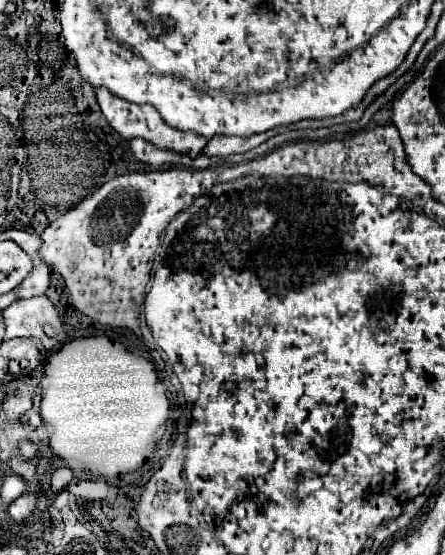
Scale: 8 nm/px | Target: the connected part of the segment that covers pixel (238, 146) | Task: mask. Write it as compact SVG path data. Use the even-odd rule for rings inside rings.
M268 130L268 132L256 134L252 138L212 138L204 146L202 154L204 156L230 156L230 154L238 154L238 152L248 152L276 134L280 134L280 130Z

